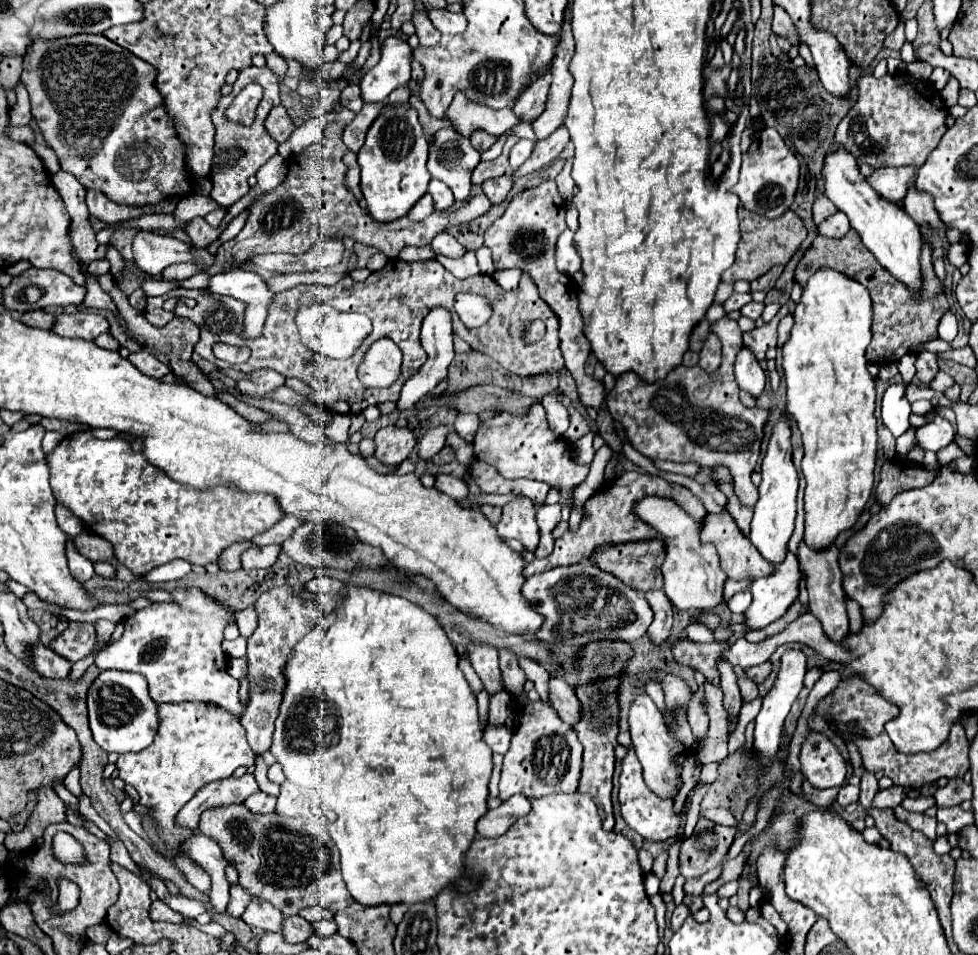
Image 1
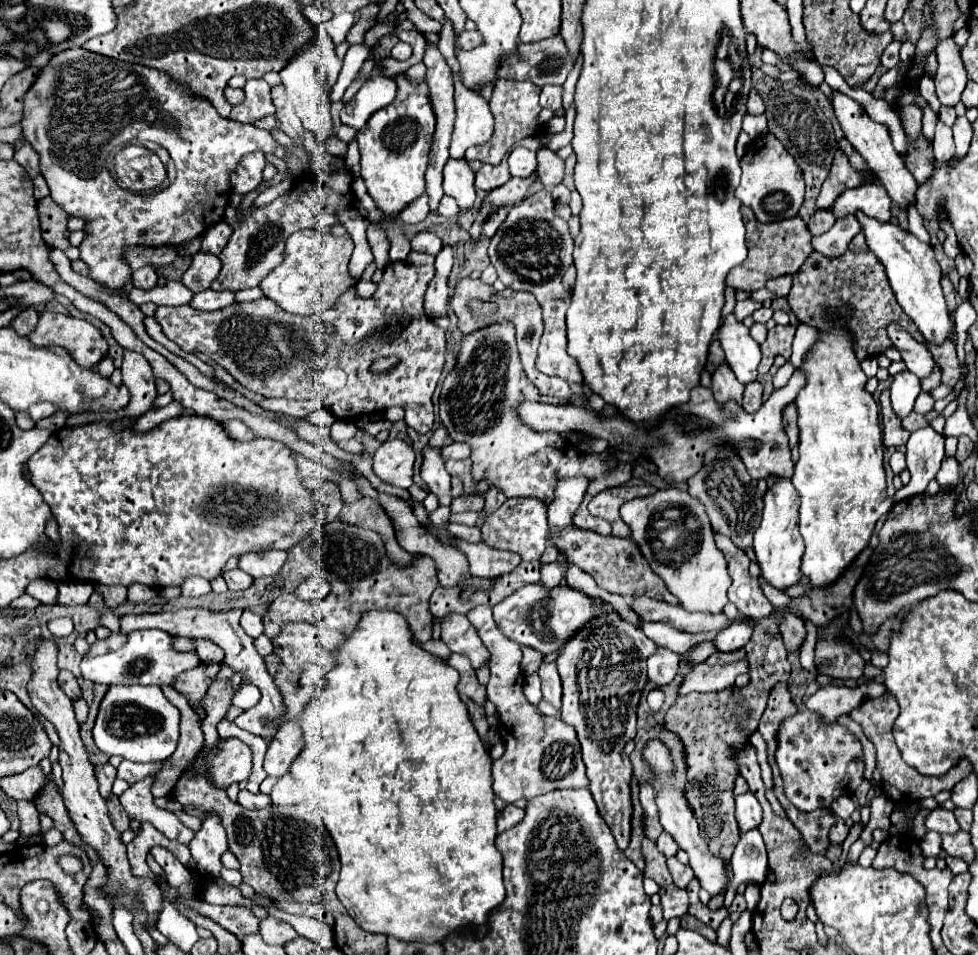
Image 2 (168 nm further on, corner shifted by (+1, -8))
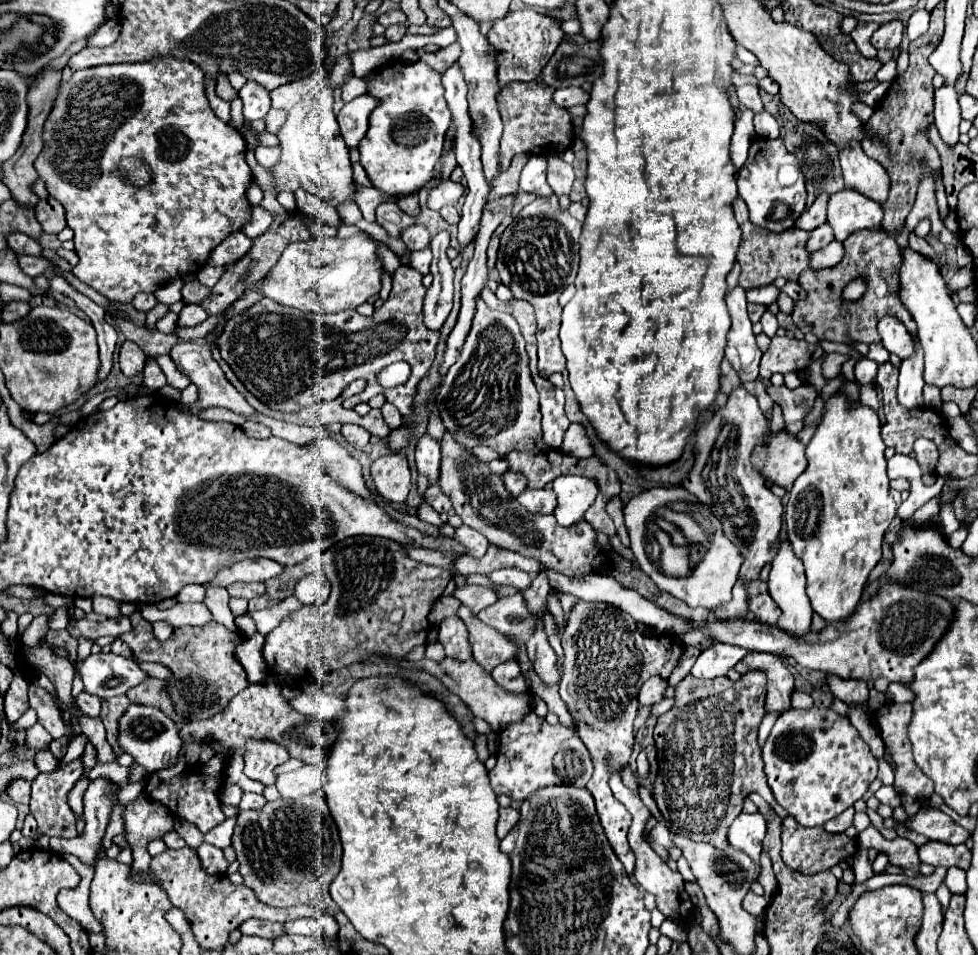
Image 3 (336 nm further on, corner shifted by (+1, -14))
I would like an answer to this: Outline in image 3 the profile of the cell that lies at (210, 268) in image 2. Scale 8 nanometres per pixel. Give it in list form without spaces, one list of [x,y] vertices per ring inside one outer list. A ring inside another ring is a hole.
[[[185,284],[181,291],[185,303],[201,303],[209,295],[209,289],[203,289],[203,287],[201,289],[189,289],[188,287],[188,284]]]

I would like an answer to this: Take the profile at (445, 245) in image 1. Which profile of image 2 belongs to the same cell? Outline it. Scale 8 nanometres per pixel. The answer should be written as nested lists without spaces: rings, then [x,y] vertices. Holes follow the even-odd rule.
[[[419,231],[417,235],[413,235],[411,239],[411,247],[415,251],[425,251],[425,253],[431,253],[431,255],[437,255],[439,249],[443,247],[443,241],[431,233],[431,231]]]

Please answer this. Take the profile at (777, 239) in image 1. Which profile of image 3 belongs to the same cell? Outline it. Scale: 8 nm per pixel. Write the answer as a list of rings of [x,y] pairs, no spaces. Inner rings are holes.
[[[735,199],[733,201],[733,209],[735,209],[735,217],[737,223],[743,231],[743,243],[739,247],[739,255],[737,261],[741,265],[741,273],[739,273],[739,285],[743,289],[753,289],[753,287],[765,287],[771,285],[775,279],[783,277],[789,281],[797,281],[799,273],[805,271],[811,265],[811,255],[805,249],[805,243],[809,239],[809,231],[803,231],[799,227],[791,227],[783,233],[773,233],[761,227],[755,227],[749,221],[747,215],[747,205],[743,203],[743,199]]]

